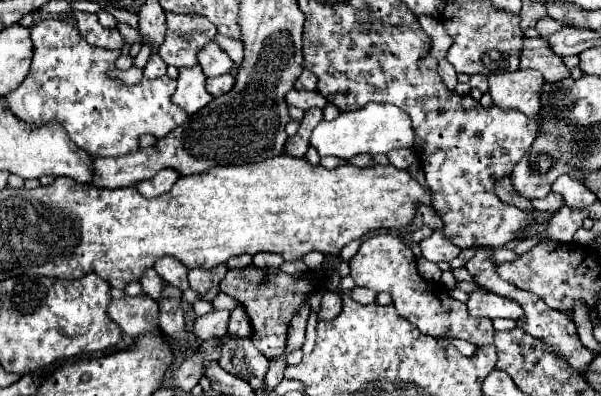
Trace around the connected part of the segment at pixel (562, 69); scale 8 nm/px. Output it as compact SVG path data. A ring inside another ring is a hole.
M547 45L539 49L525 47L521 51L521 69L537 69L549 83L569 77L569 69L563 65L561 57L555 55Z

